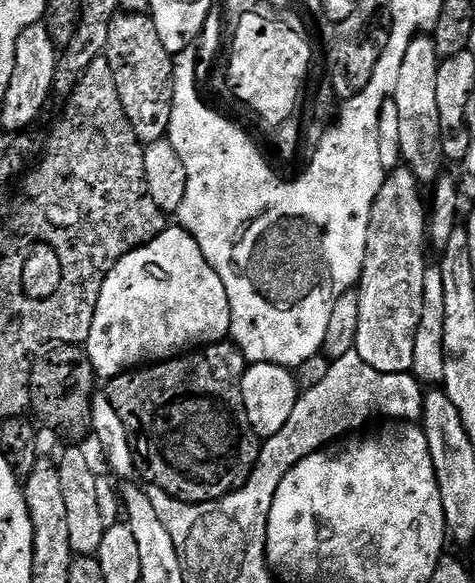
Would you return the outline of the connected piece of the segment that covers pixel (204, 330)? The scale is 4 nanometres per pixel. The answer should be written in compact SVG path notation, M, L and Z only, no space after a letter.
M167 227L151 241L130 250L111 264L106 276L102 278L102 289L98 293L98 302L94 304L94 318L84 348L95 374L99 378L109 379L123 376L135 367L181 354L191 347L221 342L229 331L228 291L220 275L216 275L208 259L204 259L204 251L200 251L196 239L188 230Z

